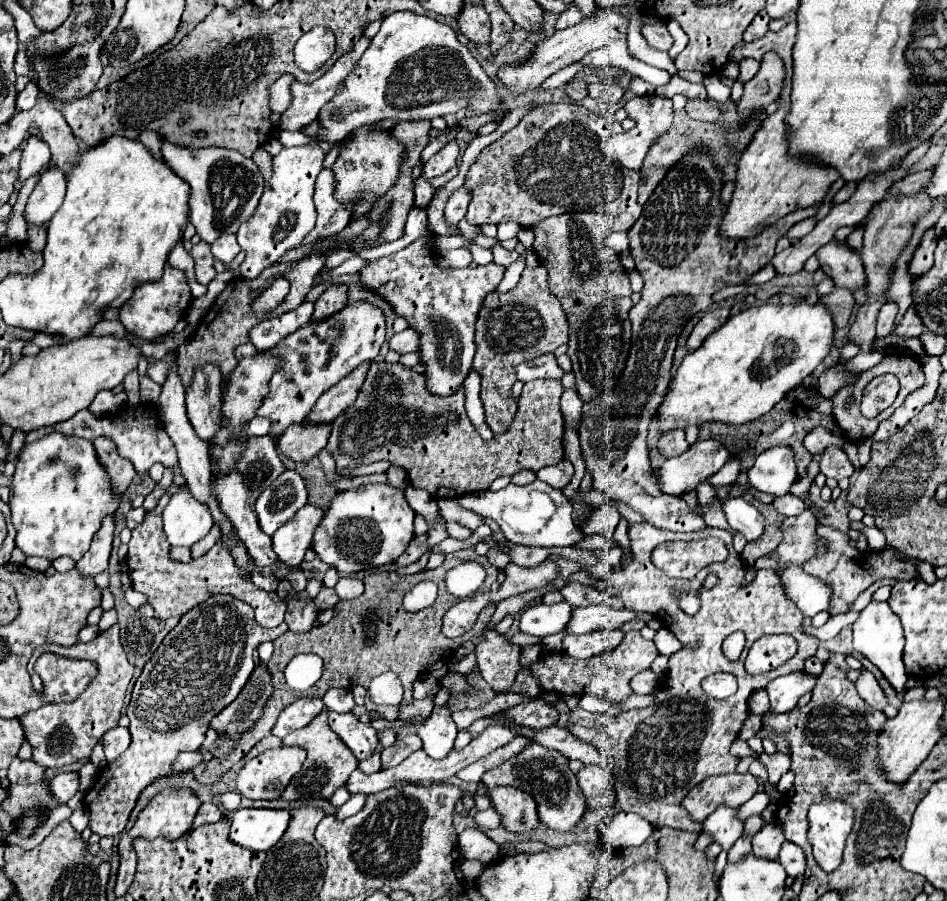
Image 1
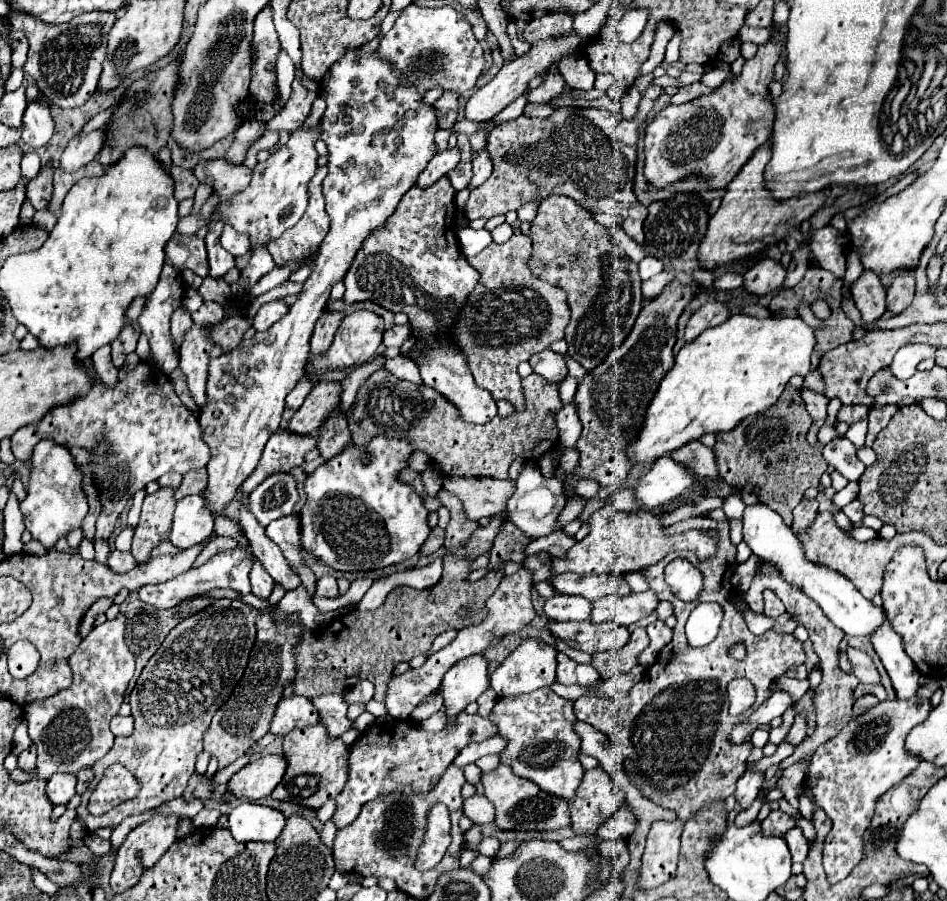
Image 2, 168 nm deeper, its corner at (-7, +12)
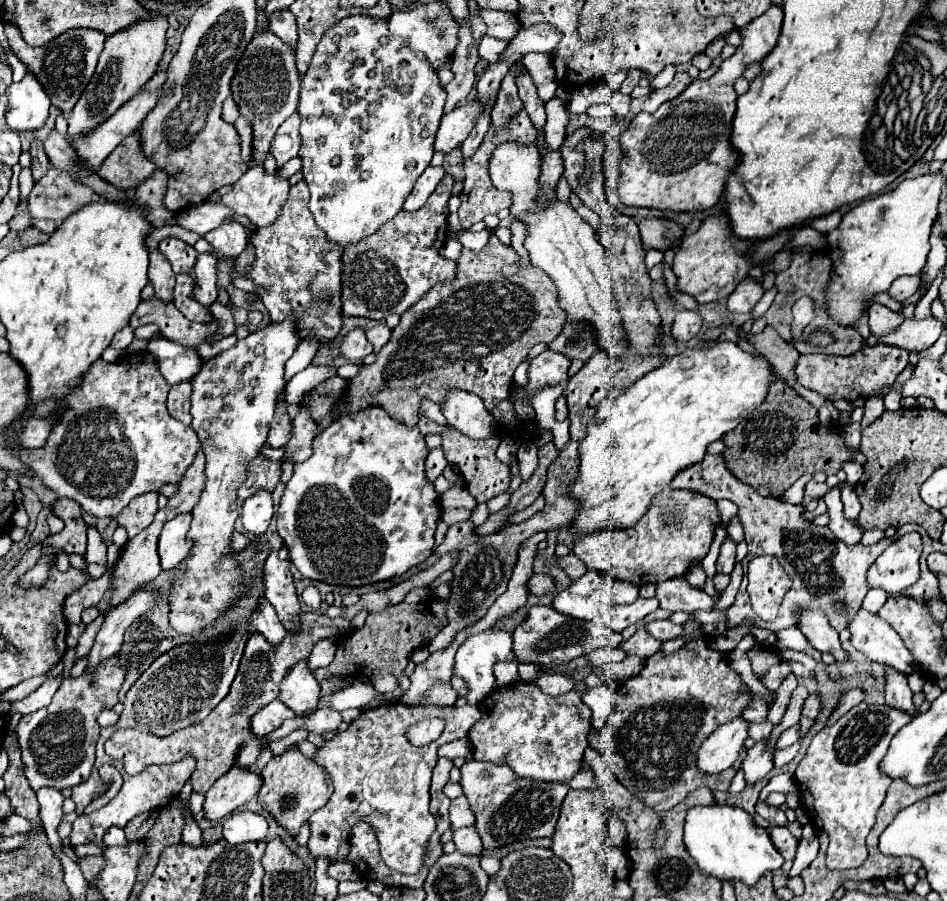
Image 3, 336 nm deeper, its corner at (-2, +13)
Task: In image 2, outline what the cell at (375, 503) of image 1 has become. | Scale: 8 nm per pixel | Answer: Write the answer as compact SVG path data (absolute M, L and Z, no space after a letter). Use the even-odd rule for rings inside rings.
M377 436L371 440L367 448L359 448L359 446L349 448L343 454L331 458L325 466L319 466L313 474L309 474L305 482L307 502L299 510L301 526L303 526L301 542L305 544L305 550L321 558L327 566L335 570L345 570L345 572L385 568L391 564L399 564L411 558L413 554L417 554L429 534L429 524L427 524L429 512L425 510L413 486L397 482L397 474L401 468L407 466L407 458L411 452L413 448L409 446L409 442ZM363 452L371 454L369 464L361 462Z

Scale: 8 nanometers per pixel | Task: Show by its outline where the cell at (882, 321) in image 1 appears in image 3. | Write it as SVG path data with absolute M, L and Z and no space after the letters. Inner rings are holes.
M912 275L912 277L900 277L900 279L896 279L894 283L892 283L892 287L890 287L890 297L892 299L896 299L896 301L900 301L900 303L904 303L908 297L912 297L916 291L920 289L920 277L916 275Z

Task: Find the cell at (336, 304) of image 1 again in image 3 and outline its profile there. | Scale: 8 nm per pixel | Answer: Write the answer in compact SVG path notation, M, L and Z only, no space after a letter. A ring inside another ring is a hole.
M298 411L292 421L292 437L284 445L284 457L280 461L302 463L308 455L312 455L312 439L316 437L316 425L306 411Z

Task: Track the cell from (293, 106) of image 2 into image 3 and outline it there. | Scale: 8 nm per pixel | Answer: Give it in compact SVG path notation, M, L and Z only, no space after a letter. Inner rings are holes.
M280 9L276 13L270 15L270 23L268 29L278 35L280 39L288 41L292 47L296 47L298 43L298 35L296 35L296 17L288 11L288 9Z

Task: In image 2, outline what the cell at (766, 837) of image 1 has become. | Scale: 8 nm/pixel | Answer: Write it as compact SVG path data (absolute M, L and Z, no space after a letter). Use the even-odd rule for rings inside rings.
M783 810L771 812L761 822L761 828L763 828L765 836L785 836L793 826L795 826L795 820L791 816L787 816Z

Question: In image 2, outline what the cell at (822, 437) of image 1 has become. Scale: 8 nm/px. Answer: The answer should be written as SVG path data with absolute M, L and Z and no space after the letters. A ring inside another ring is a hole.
M801 388L801 394L803 394L803 400L807 404L807 412L811 414L811 418L813 420L825 420L829 398L825 398L821 394L815 394L815 392L807 390L807 388Z

